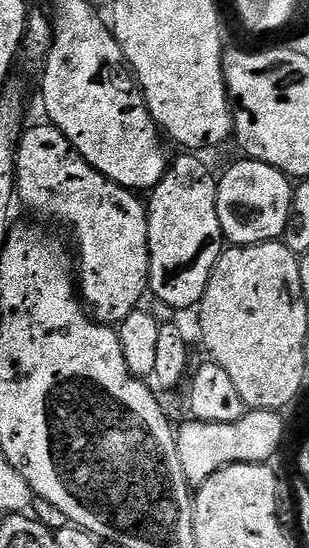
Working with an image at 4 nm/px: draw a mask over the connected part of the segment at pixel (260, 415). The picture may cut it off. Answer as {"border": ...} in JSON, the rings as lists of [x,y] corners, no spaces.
{"border":[[[246,410],[245,416],[239,421],[230,423],[208,423],[190,418],[189,423],[176,428],[177,448],[179,449],[179,465],[183,465],[183,473],[191,485],[200,485],[207,481],[219,469],[236,463],[265,463],[281,447],[285,439],[285,423],[282,416],[275,411]]]}

